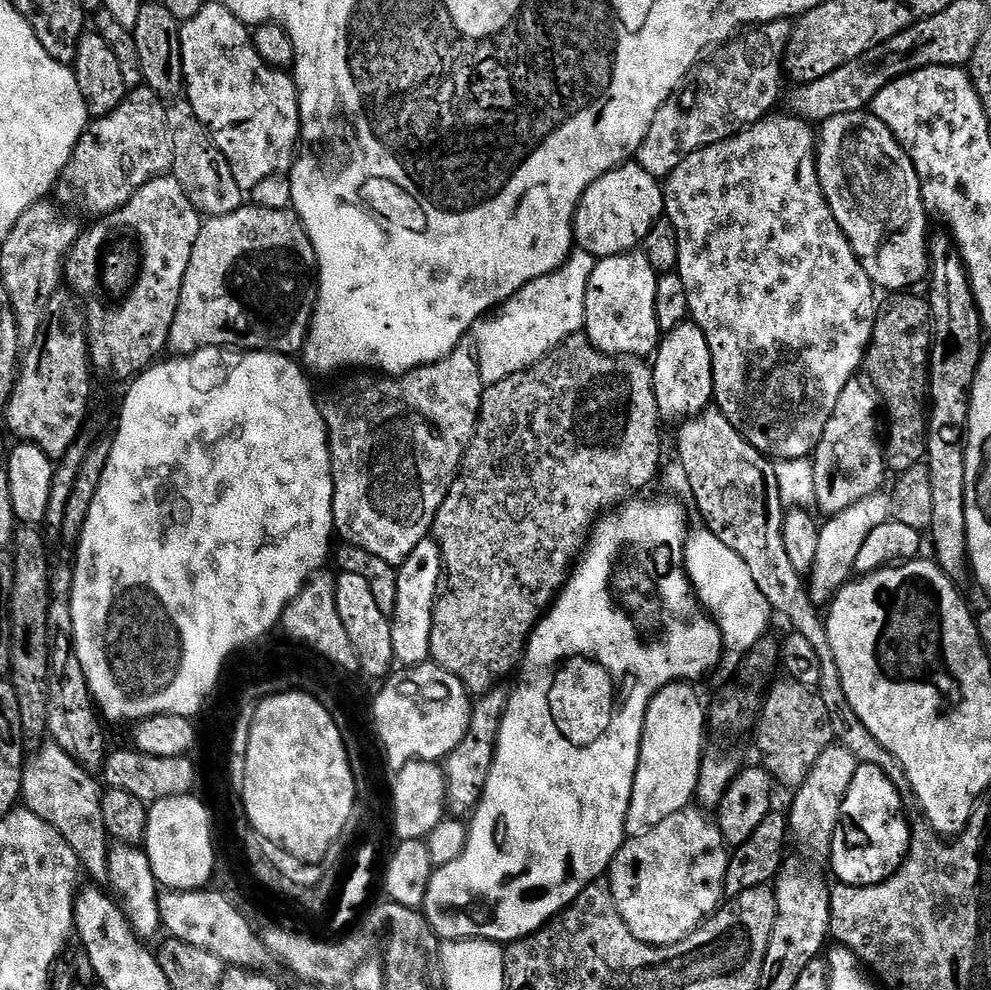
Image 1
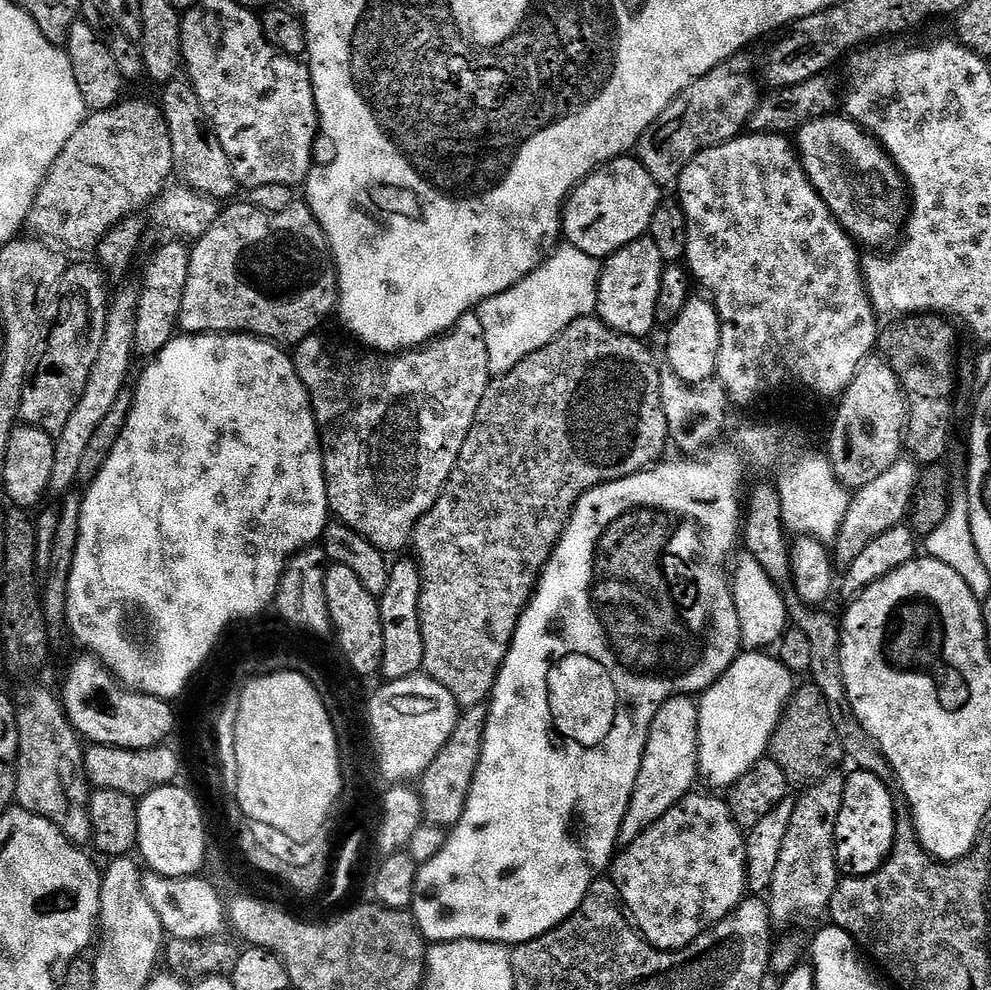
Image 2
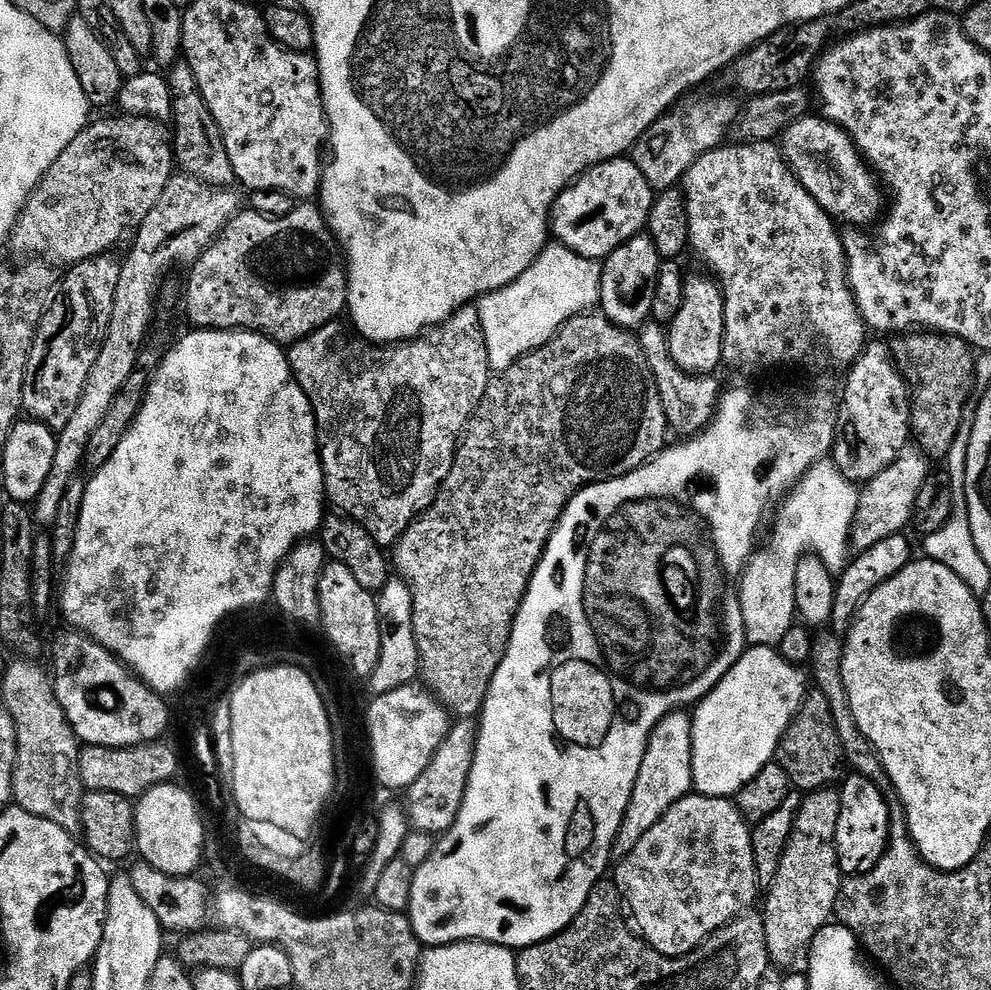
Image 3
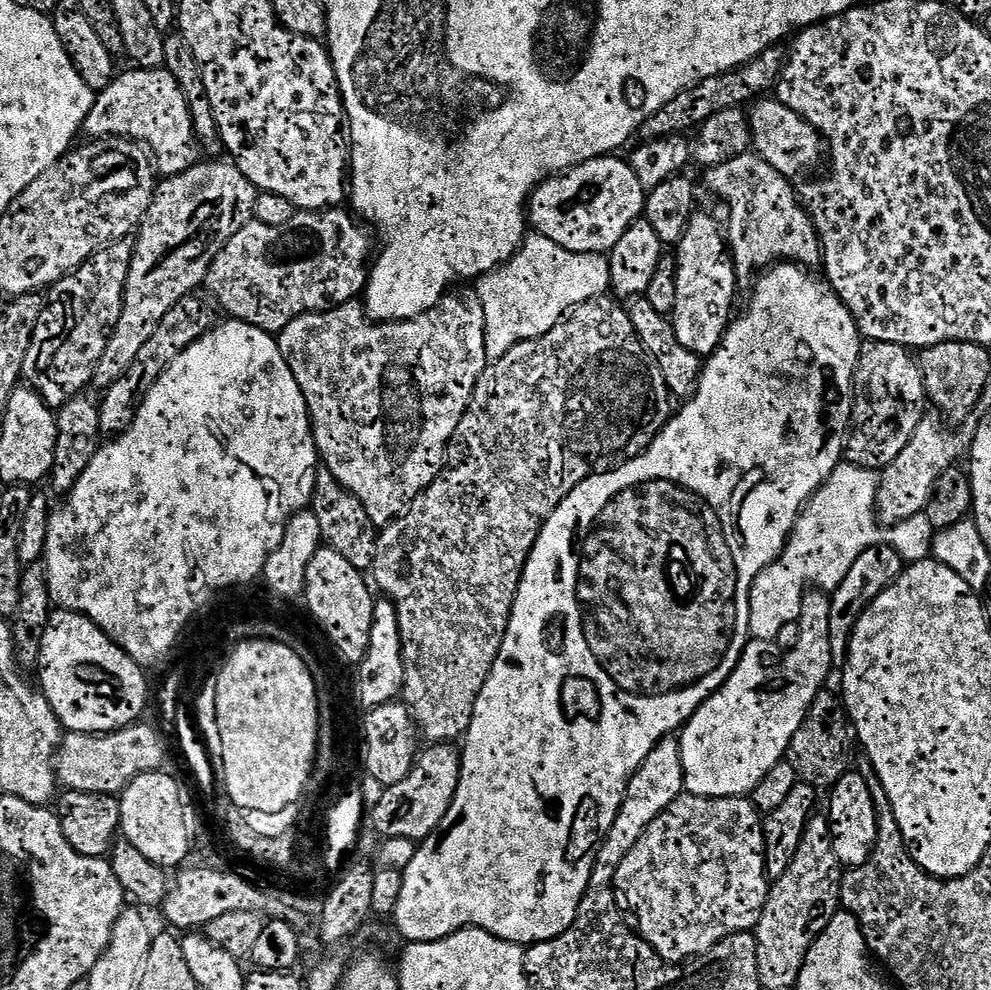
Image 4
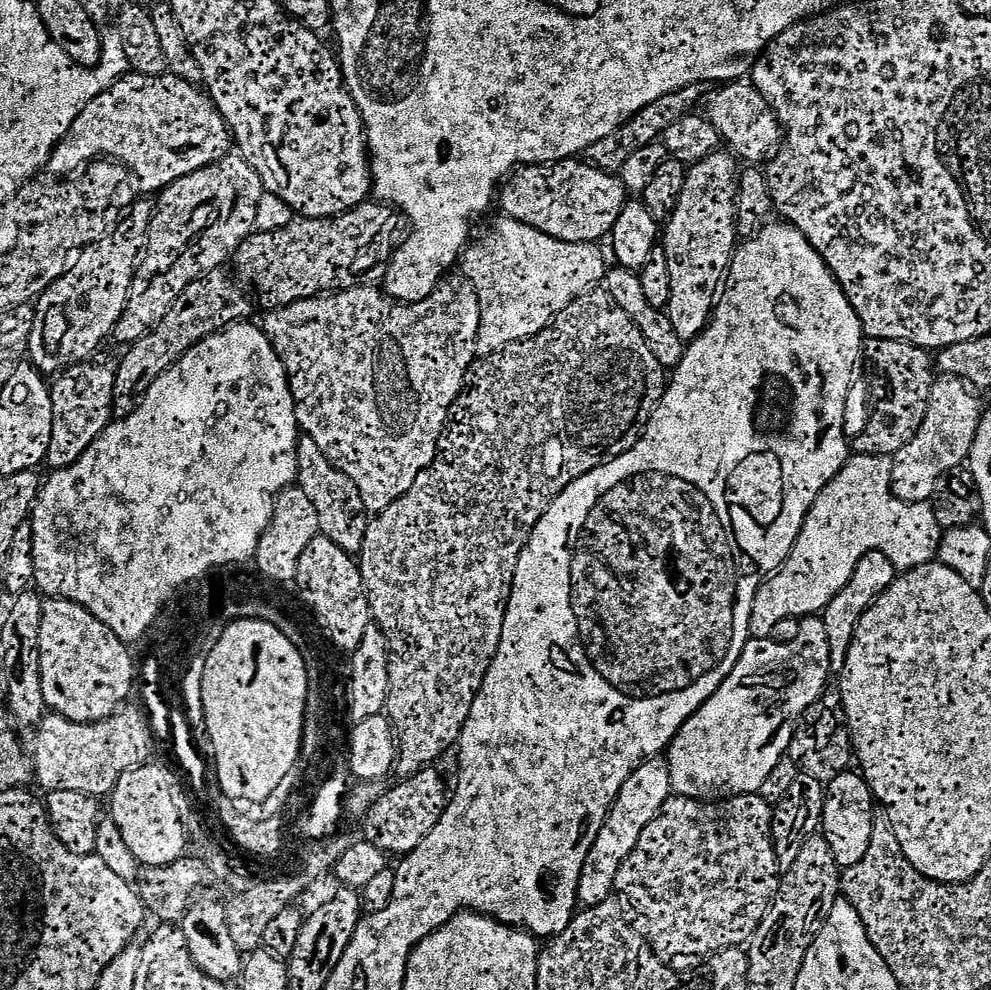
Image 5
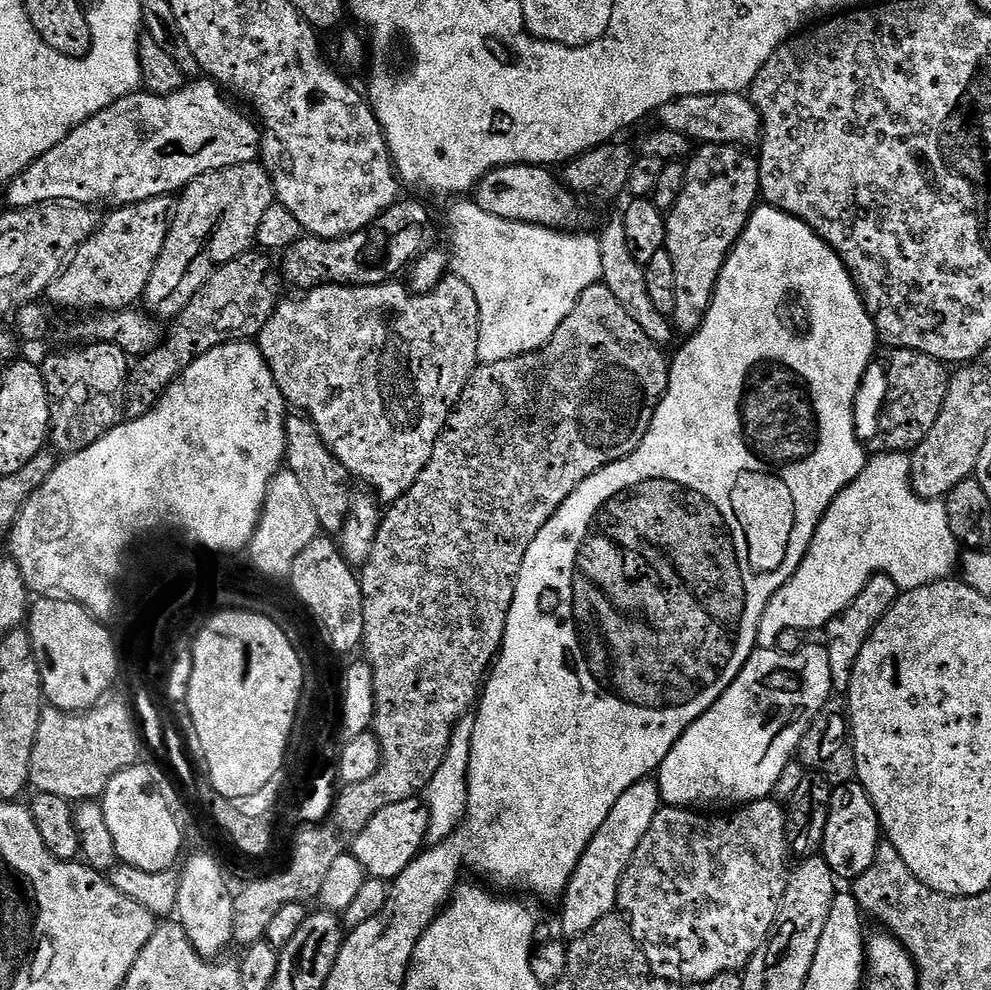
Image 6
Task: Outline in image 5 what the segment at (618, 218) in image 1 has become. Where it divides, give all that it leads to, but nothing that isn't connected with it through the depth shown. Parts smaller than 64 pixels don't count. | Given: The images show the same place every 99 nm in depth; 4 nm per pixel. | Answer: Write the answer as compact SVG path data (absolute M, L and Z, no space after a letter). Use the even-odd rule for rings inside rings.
M544 166L517 168L498 196L498 204L504 207L503 215L562 242L595 244L603 241L603 236L605 239L611 233L624 210L624 183L615 175L598 172L595 168L568 167L572 166L553 167L552 176L548 176L549 169Z

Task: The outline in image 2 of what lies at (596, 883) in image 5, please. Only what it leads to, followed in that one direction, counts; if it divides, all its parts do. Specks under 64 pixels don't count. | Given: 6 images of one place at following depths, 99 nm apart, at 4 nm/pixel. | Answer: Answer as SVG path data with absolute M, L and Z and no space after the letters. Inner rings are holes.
M671 696L658 710L648 731L642 770L618 834L618 845L635 842L651 824L657 824L683 796L693 791L692 783L698 780L699 762L700 710L697 701L691 696Z

